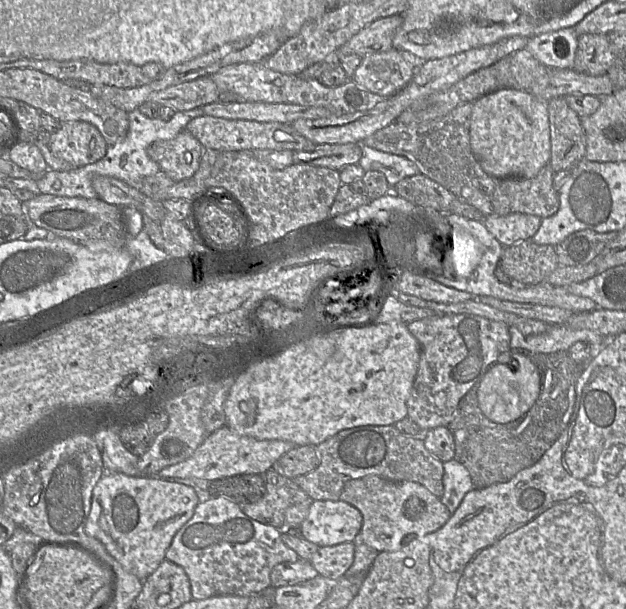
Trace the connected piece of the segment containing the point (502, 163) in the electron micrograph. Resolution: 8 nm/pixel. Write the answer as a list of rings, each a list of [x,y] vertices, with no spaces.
[[[501,88],[473,102],[470,145],[481,168],[497,178],[533,178],[549,164],[550,125],[546,102],[529,91]]]

